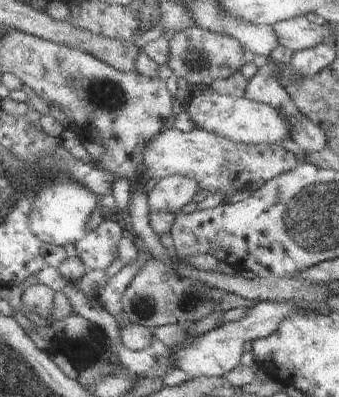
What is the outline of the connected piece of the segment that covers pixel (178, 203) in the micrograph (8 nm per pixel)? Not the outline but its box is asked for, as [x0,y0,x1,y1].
[146,175,197,215]

